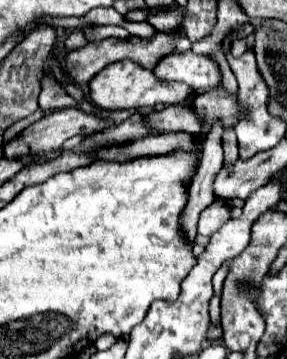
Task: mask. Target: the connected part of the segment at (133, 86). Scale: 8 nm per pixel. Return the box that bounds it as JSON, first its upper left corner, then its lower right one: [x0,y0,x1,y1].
[90,60,194,110]

